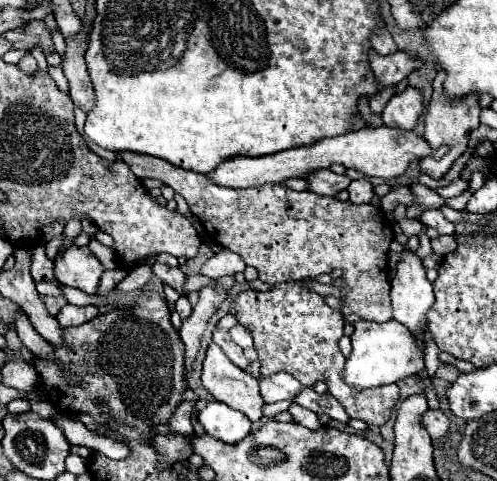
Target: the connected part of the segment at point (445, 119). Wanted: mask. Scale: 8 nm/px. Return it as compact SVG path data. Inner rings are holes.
M437 73L435 81L433 81L433 97L425 115L425 133L423 139L431 145L431 149L439 149L439 147L447 147L449 151L441 157L441 159L431 159L431 157L423 157L419 161L419 167L425 175L433 177L433 179L441 179L451 165L467 151L467 143L469 143L469 135L473 129L479 127L479 97L463 97L463 101L447 101L447 95L443 93L443 73Z

